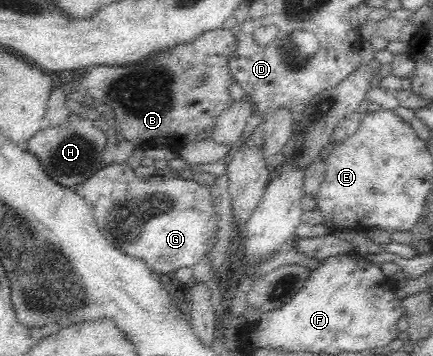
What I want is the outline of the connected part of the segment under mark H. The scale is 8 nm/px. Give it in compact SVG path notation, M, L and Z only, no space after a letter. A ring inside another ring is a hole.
M72 114L67 124L44 127L24 143L24 151L34 155L49 179L61 187L76 187L107 166L103 159L106 134L94 126L89 118Z

